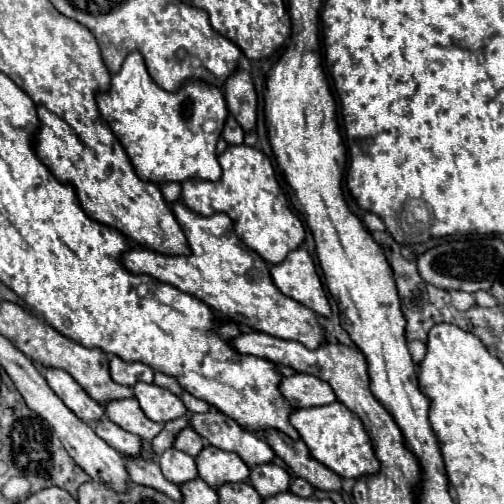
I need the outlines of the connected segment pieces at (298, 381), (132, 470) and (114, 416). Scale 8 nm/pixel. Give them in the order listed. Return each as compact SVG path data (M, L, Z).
M308 373L284 377L280 383L280 391L292 407L320 407L336 401L332 387Z
M124 455L124 461L126 461L126 471L128 471L128 477L130 477L132 483L158 489L164 495L168 495L170 499L180 501L182 495L180 495L178 485L174 485L168 479L164 479L164 475L162 475L162 471L160 471L156 461L142 459L142 457L132 457L132 455Z
M134 397L108 401L108 403L104 403L104 409L106 409L106 415L112 423L116 423L118 427L122 427L142 439L152 439L164 427L164 423L150 421Z

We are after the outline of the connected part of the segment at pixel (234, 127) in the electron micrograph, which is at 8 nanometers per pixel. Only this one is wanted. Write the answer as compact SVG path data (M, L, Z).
M232 117L226 119L222 137L226 139L228 145L240 145L240 143L244 143L244 131L242 131L242 127L236 123L236 119L232 119Z

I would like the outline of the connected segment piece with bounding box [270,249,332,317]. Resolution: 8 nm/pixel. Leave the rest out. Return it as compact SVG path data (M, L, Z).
M306 249L290 251L288 257L272 267L274 285L294 301L310 307L322 317L330 317L330 303L326 299L316 265Z

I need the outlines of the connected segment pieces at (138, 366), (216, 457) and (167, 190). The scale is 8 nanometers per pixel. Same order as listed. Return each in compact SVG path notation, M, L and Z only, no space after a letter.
M116 355L110 357L110 375L112 375L112 379L116 383L126 385L126 387L132 387L138 381L152 383L152 379L154 379L154 371L148 365L144 365L144 363L128 363L128 361L122 361Z
M206 445L204 451L196 457L198 477L206 481L212 489L218 489L224 483L236 483L248 479L248 465L230 451L222 451L218 447Z
M176 182L165 183L164 185L161 185L161 191L164 199L171 204L179 200L181 195L181 185Z

